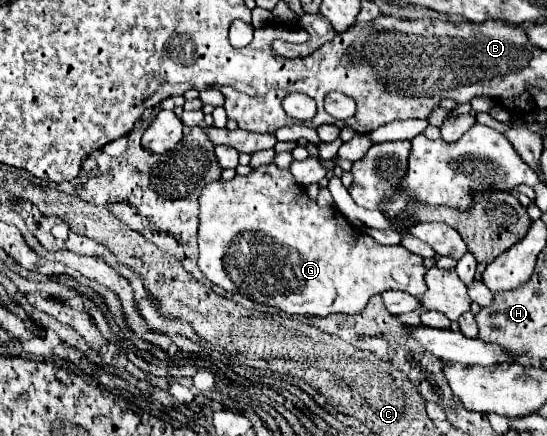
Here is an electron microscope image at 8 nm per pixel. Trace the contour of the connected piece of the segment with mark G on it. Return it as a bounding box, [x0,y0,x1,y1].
[198,164,426,314]

